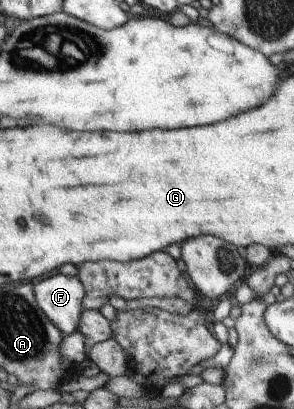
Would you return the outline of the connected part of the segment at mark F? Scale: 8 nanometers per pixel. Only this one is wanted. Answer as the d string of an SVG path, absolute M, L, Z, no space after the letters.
M52 273L46 279L37 280L32 289L40 311L61 335L76 332L76 323L83 311L81 303L84 295L77 275Z

